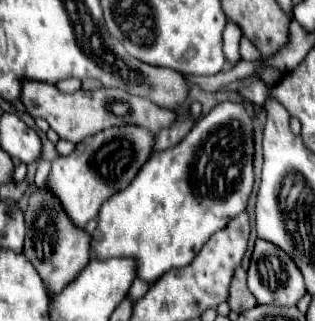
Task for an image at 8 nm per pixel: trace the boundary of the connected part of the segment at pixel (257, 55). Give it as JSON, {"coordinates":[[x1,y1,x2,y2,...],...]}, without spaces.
{"coordinates":[[241,38,241,56,243,60,261,60,261,52,257,50,257,46,253,46,253,42,249,42,249,38]]}

